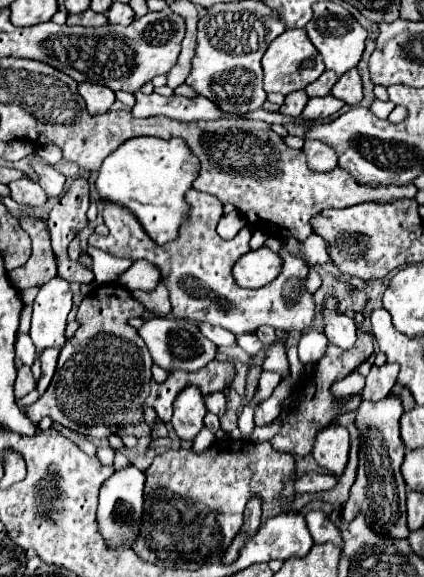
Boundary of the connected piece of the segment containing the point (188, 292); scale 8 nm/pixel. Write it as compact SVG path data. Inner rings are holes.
M190 189L186 193L186 201L190 203L190 219L186 225L182 225L182 235L176 243L156 245L138 225L134 215L130 215L120 205L104 203L104 223L110 229L108 237L101 237L93 233L88 239L88 245L107 251L108 255L120 257L120 259L146 259L160 271L162 283L168 287L170 303L172 303L172 317L174 319L186 319L190 323L214 323L218 327L224 327L236 335L242 333L254 333L260 325L270 325L276 331L306 331L314 325L318 307L314 297L305 291L302 283L306 281L308 267L302 259L292 257L286 251L280 251L284 265L282 273L260 289L242 289L232 279L232 267L235 262L248 251L252 232L249 227L243 227L234 239L224 241L216 233L216 225L222 211L222 201L214 195L206 195L200 191ZM290 279L300 279L300 285L296 285L299 291L299 300L286 305L282 297L282 288Z

